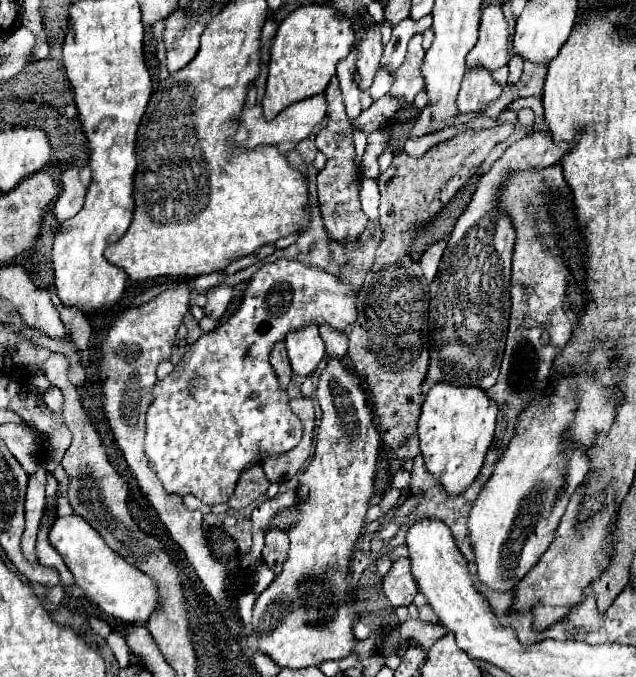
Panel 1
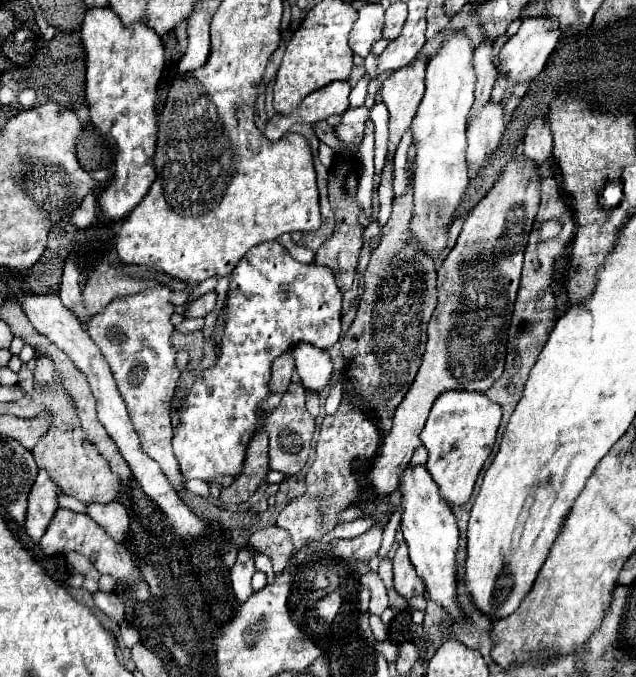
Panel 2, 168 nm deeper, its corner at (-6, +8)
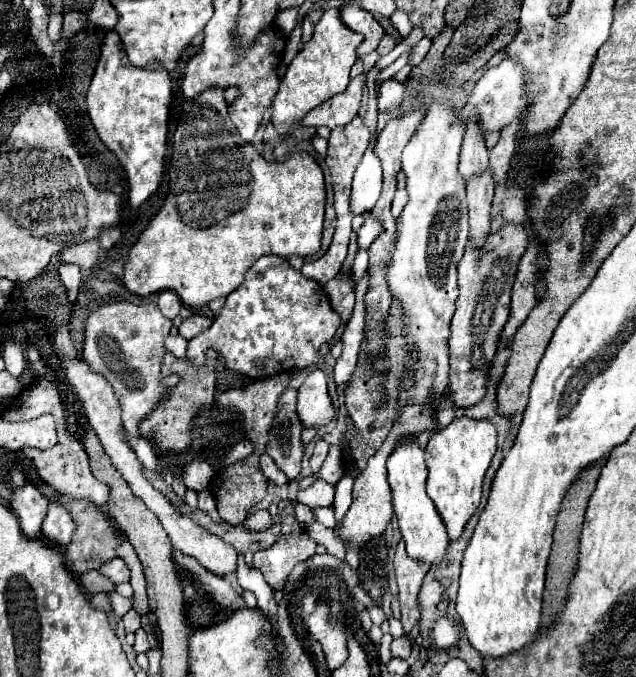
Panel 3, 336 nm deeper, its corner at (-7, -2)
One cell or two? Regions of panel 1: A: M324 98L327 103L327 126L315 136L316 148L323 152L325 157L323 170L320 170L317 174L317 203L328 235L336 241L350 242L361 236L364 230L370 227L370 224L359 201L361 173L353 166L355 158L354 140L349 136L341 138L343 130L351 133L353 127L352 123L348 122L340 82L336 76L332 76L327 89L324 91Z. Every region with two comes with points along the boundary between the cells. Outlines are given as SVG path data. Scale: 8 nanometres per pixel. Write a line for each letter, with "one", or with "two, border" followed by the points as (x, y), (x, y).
A: one

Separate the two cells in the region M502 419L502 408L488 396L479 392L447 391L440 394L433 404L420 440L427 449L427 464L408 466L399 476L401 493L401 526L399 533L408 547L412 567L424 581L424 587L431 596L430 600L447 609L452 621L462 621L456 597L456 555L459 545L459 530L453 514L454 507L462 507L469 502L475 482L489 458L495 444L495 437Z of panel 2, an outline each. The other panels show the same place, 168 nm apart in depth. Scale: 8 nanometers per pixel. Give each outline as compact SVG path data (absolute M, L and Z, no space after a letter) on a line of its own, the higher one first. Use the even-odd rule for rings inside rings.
M447 391L435 400L420 440L429 454L425 468L449 507L462 507L469 502L479 473L493 450L501 419L501 406L484 393Z
M425 465L408 466L399 476L401 493L401 526L399 533L408 547L412 567L424 581L430 600L447 609L452 621L462 621L456 597L456 555L459 545L459 530L453 508L439 496L437 484Z

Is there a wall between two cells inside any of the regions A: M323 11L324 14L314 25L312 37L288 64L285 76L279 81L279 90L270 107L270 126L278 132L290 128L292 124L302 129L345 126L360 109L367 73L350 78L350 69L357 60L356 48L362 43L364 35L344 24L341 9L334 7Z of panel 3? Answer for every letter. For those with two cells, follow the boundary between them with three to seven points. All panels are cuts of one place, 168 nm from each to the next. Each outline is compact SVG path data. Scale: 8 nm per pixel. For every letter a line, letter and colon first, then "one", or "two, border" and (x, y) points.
A: two, border (351, 78), (343, 91), (328, 97), (316, 105), (299, 124)

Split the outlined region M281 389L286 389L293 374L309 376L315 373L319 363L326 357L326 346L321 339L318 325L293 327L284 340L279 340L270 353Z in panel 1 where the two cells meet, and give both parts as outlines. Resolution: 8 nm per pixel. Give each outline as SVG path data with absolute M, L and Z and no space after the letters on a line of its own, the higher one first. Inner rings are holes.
M309 323L293 327L284 339L294 374L304 377L313 375L326 357L326 346L319 334L318 325Z
M279 340L270 353L270 364L273 366L277 379L279 380L281 389L286 389L292 381L291 377L294 372L291 369L289 355L287 355L287 348L284 340Z

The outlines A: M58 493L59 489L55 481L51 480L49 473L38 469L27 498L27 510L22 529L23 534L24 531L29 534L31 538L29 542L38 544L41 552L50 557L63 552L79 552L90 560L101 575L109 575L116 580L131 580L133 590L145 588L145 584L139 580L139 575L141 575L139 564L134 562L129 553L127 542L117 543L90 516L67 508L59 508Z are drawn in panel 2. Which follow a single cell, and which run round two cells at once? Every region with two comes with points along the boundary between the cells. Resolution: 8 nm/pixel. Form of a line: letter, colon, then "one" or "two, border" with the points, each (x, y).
A: two, border (58, 507), (48, 525), (38, 543)

